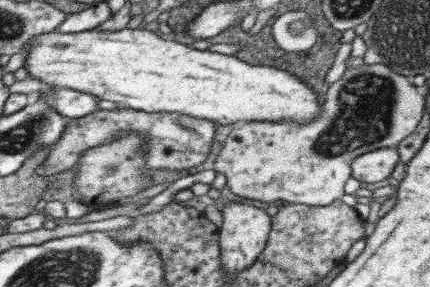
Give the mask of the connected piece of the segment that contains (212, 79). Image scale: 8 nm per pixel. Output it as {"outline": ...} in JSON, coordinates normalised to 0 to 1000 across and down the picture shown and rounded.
{"outline":[[[333,94],[286,98],[265,111],[202,105],[179,115],[98,115],[72,139],[56,174],[63,185],[51,233],[60,240],[63,261],[98,282],[105,300],[205,324],[230,348],[263,352],[288,376],[337,394],[407,390],[514,436],[653,418],[712,432],[744,397],[737,317],[670,247],[574,223],[537,192],[458,174],[356,118]]]}

